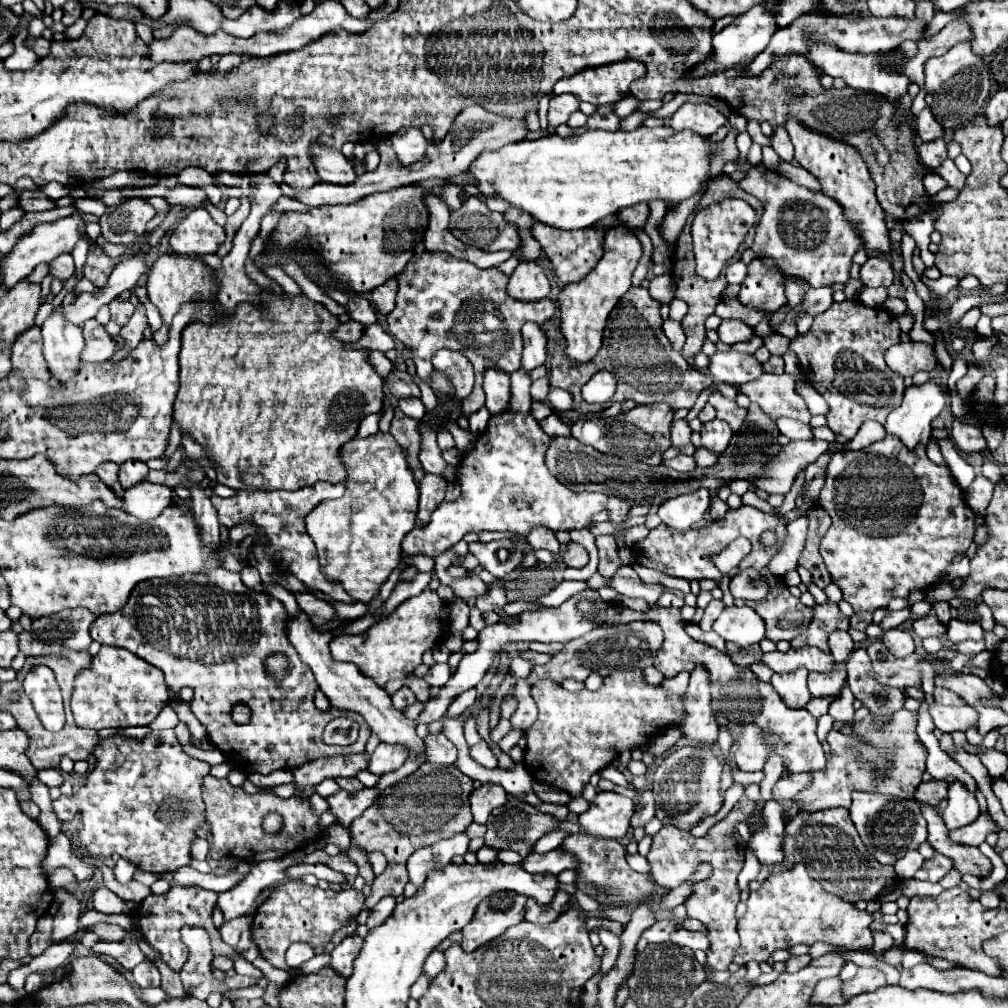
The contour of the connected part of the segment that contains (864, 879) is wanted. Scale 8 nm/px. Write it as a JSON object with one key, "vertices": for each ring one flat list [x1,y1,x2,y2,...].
{"vertices":[[846,808,798,812,794,818,790,818,786,822,782,852,784,852,784,860,780,864,774,864,774,866,762,864,758,878,749,883,751,891,759,890,762,880,766,880,770,874,776,874,778,870,788,870,790,866,794,866,794,862,806,864,810,876,814,880,818,880,824,890,828,890,844,900,850,900,850,902,854,902,858,898,870,900,896,882,894,866,880,864,866,850]]}

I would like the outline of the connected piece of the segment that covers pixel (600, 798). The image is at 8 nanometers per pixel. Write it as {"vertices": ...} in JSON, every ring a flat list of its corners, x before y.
{"vertices":[[598,792,590,808,578,816,578,822,592,836,620,840,628,832,634,810,630,798,616,792]]}

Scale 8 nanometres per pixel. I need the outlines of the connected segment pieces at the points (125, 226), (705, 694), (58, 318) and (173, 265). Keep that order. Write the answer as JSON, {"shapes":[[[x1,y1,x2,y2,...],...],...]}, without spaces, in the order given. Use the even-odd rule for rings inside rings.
{"shapes":[[[130,198,116,206,108,206,100,216,102,236,108,242,124,242,132,244,132,238,140,238,148,234,148,222,156,216,152,204,144,198],[138,234,138,236,132,236]],[[694,666,686,690,686,718,680,724,684,738,690,744,714,744,718,738,716,712,712,710,710,672,704,666]],[[54,308,54,312,42,324,44,338,44,358,48,370,60,382,74,378,82,366,80,352,84,348,82,328,66,322,62,318,62,310]],[[162,256,148,270,148,298,158,308,162,322,172,324,172,316,180,310,182,304,192,302,192,298,214,298,218,292,218,282,214,270,200,260,194,258,178,258,178,256]]]}

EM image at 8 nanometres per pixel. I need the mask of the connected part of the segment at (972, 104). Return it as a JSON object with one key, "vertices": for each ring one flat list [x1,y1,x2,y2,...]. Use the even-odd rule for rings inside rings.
{"vertices":[[960,42,958,46,952,46,944,56,926,62,924,74,926,74,926,104,932,110,934,118,944,126,944,130,958,128,984,110,984,104,990,96,992,80,986,62,972,52,970,42]]}

